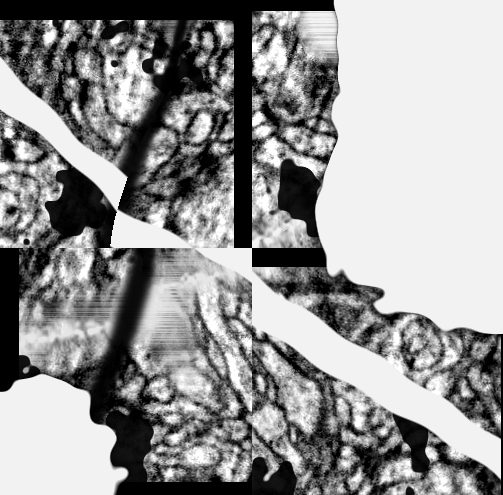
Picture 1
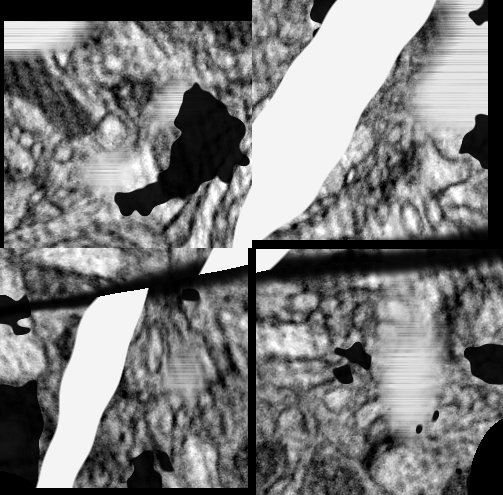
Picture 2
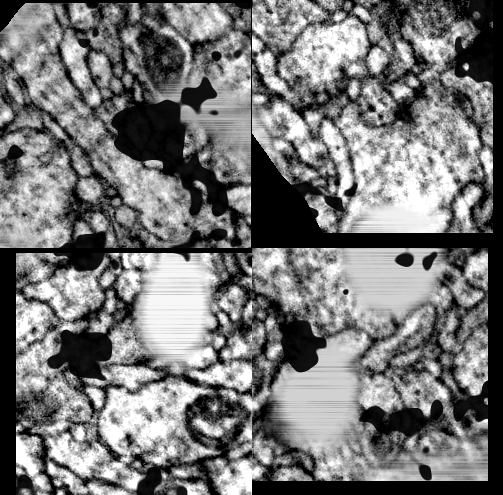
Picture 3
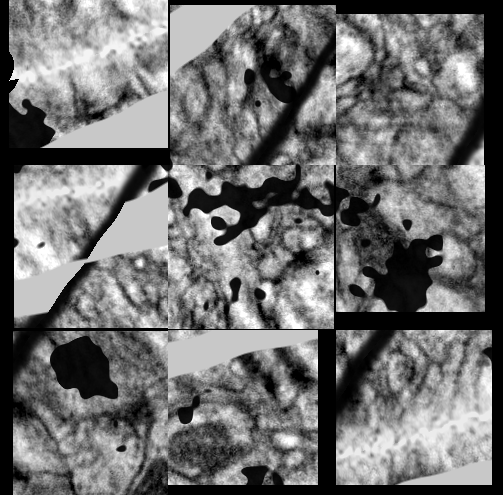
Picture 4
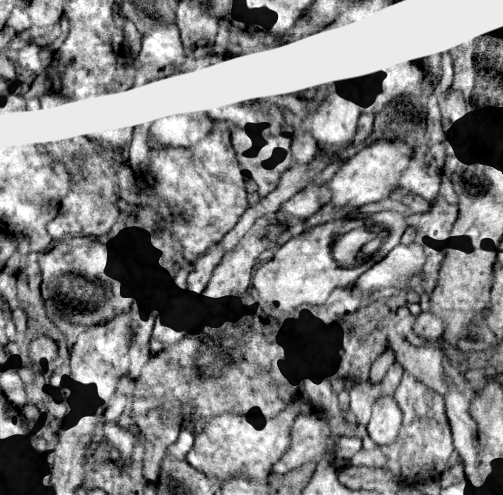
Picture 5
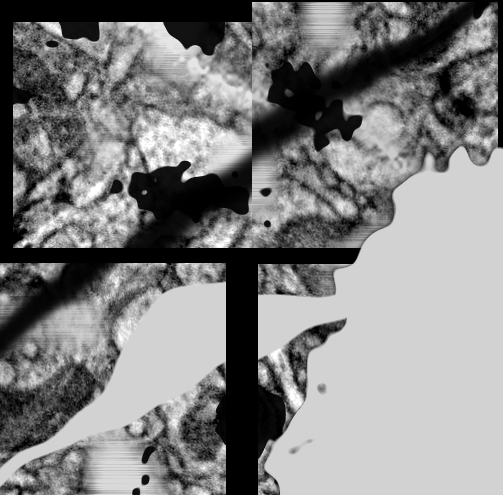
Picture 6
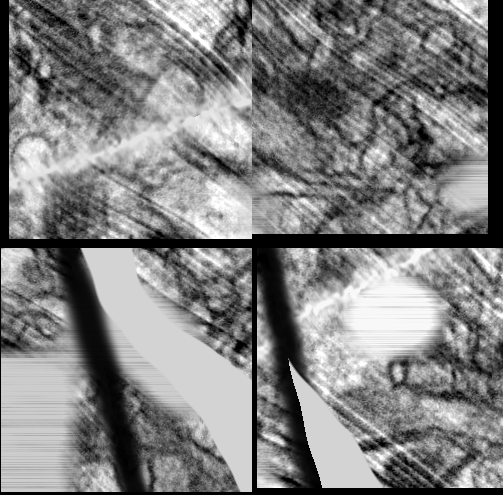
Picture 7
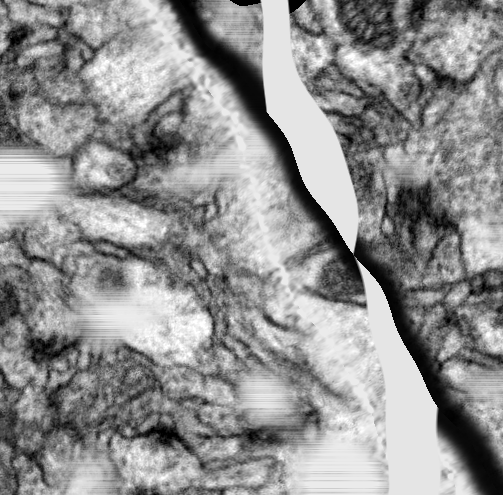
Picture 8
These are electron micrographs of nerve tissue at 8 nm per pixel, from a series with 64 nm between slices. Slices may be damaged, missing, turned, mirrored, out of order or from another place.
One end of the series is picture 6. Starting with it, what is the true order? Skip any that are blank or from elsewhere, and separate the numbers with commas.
6, 2, 1, 7, 8, 4, 3, 5

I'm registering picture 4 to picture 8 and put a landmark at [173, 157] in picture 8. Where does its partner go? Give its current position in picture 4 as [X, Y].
[342, 134]

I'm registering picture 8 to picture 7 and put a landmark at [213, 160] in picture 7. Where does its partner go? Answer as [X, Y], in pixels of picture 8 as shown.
[128, 251]

